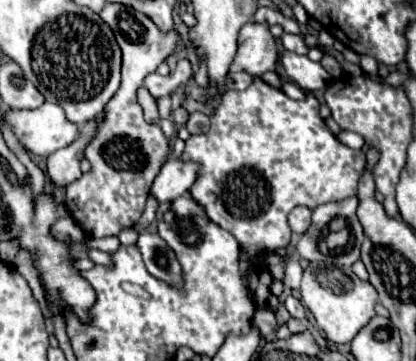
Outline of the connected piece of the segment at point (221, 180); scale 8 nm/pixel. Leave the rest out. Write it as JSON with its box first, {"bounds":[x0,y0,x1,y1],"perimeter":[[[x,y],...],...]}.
{"bounds":[180,77,366,307],"perimeter":[[[254,77],[252,85],[250,85],[248,89],[244,89],[244,91],[226,91],[226,93],[222,95],[222,99],[220,99],[220,103],[218,103],[218,107],[216,107],[216,111],[214,111],[214,115],[212,115],[212,125],[210,125],[210,129],[208,129],[206,133],[202,133],[202,135],[192,135],[192,137],[186,141],[186,149],[184,149],[182,157],[180,157],[180,161],[196,161],[196,163],[198,163],[198,169],[200,169],[200,173],[198,173],[198,177],[196,177],[192,189],[190,189],[192,199],[194,199],[200,207],[204,207],[204,211],[206,211],[206,215],[208,215],[210,221],[214,221],[214,223],[220,225],[222,229],[230,231],[230,233],[238,239],[242,253],[244,253],[246,259],[250,261],[250,271],[248,271],[248,295],[250,295],[250,299],[252,299],[252,303],[254,303],[256,307],[264,307],[264,305],[268,303],[270,295],[272,295],[272,293],[270,293],[272,275],[270,275],[268,267],[262,263],[262,255],[264,255],[264,253],[274,253],[274,251],[278,251],[278,249],[284,249],[284,247],[290,243],[292,231],[290,231],[290,227],[288,227],[288,223],[286,223],[288,213],[290,213],[296,205],[304,205],[304,207],[314,209],[314,207],[318,207],[318,205],[322,205],[322,203],[340,201],[340,199],[346,199],[346,197],[354,195],[354,193],[356,193],[356,187],[358,187],[358,179],[360,179],[360,175],[362,175],[362,171],[364,171],[364,165],[366,165],[364,153],[362,153],[362,151],[354,151],[354,149],[342,145],[342,143],[336,139],[336,135],[326,127],[326,123],[324,123],[324,119],[320,117],[318,109],[320,109],[320,103],[318,103],[318,99],[316,99],[312,93],[306,93],[306,99],[302,99],[302,101],[296,101],[296,99],[290,99],[284,91],[270,87],[262,77]]]}

